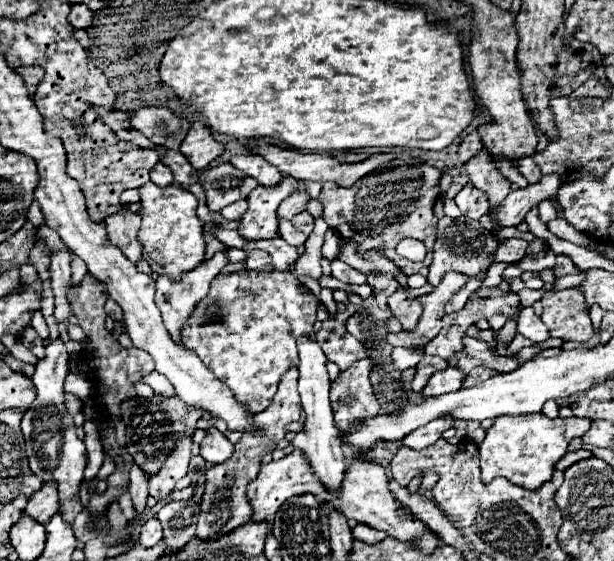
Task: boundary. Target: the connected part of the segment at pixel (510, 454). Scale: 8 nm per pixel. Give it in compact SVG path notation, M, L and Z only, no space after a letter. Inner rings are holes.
M525 414L525 416L499 416L495 424L487 430L485 440L479 444L481 454L481 480L489 482L495 476L505 476L517 486L539 488L545 480L551 478L555 462L567 452L567 446L573 438L583 436L591 426L585 418L547 418L545 414Z

